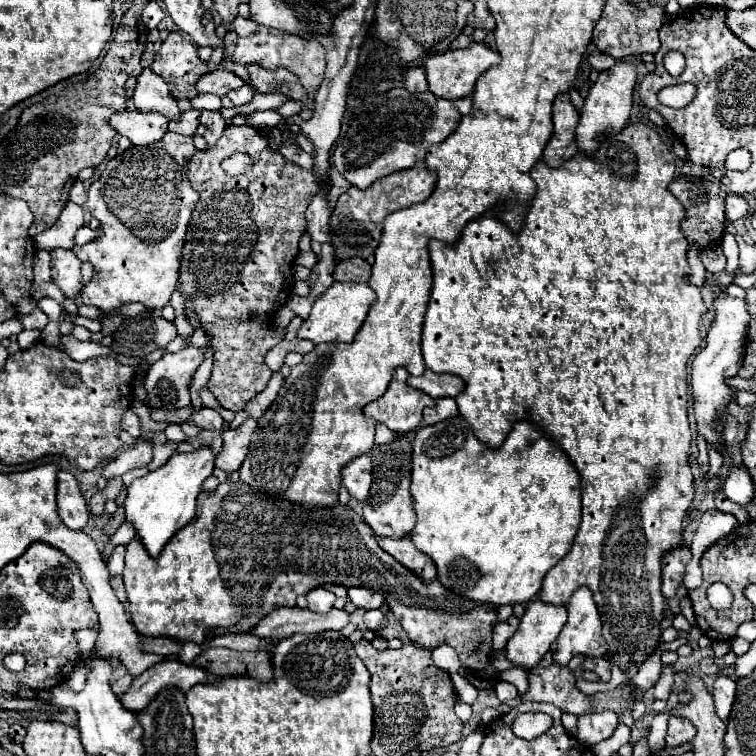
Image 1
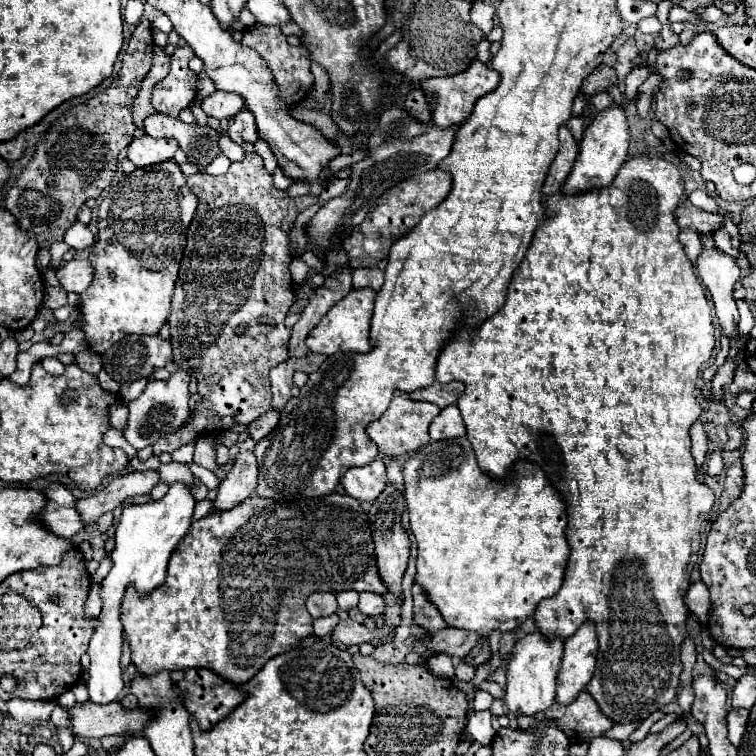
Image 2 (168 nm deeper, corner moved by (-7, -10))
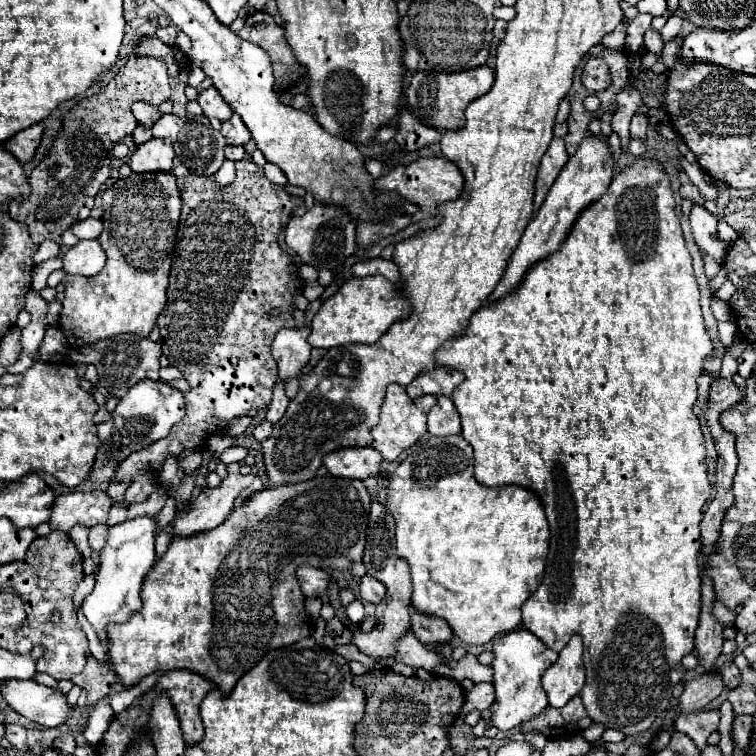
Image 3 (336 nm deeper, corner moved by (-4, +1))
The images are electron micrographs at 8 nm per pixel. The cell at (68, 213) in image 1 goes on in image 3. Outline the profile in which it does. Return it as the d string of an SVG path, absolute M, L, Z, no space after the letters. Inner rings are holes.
M85 218L71 226L71 230L77 238L97 238L101 234L101 228L103 228L103 222L95 220L95 218Z

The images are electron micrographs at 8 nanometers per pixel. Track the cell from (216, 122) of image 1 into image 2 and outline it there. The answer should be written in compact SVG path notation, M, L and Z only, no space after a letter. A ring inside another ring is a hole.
M228 135L220 137L220 149L230 161L240 161L244 157L244 149L238 143L234 143Z

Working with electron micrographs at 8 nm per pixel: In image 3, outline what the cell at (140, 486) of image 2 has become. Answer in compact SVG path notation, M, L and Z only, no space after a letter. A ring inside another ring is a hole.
M101 490L93 492L69 492L55 498L55 508L51 512L51 528L69 532L73 526L95 526L107 522L113 498Z

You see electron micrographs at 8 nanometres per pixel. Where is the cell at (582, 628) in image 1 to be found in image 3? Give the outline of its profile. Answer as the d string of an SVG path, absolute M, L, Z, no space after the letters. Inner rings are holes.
M571 636L569 644L559 652L559 660L545 672L543 688L547 690L549 704L555 708L565 706L585 684L583 642L581 636Z

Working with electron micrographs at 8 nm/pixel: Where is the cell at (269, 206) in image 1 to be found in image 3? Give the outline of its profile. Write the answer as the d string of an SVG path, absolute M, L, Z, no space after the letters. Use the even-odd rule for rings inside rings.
M245 153L243 160L235 162L235 168L237 168L237 174L235 174L235 180L229 184L229 186L219 186L215 184L215 176L199 176L199 174L187 174L183 178L177 180L179 184L179 190L181 190L181 200L183 200L183 208L181 208L181 220L179 220L179 230L177 230L177 244L175 244L175 256L173 256L173 264L171 264L171 276L169 276L169 288L167 288L167 304L163 308L163 312L159 314L157 318L157 326L161 330L161 348L163 348L163 354L169 358L169 364L171 366L177 366L185 380L191 384L191 390L185 392L185 416L179 424L175 424L171 428L171 432L163 438L163 440L157 440L155 444L149 444L147 448L131 454L127 460L121 462L119 470L117 470L117 482L123 482L123 480L133 480L135 472L139 468L147 468L147 470L159 470L161 462L165 460L165 456L173 454L173 456L179 456L185 448L191 448L191 450L203 450L205 448L205 438L211 436L211 434L223 434L223 428L233 420L233 418L239 418L239 416L245 416L249 414L253 408L261 410L265 406L271 404L271 386L277 378L277 364L275 364L275 358L271 356L271 340L275 338L275 332L279 332L281 328L293 328L295 326L295 320L291 316L291 306L293 306L293 296L297 292L297 288L301 286L301 282L297 280L297 276L293 274L293 258L279 246L279 232L287 226L287 220L299 212L299 208L303 208L303 198L299 196L291 196L285 192L283 186L277 186L273 182L269 182L263 173L263 168L257 166L251 159L250 153Z

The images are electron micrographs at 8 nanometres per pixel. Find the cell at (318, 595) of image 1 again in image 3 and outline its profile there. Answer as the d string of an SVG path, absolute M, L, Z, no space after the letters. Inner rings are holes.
M303 566L297 572L297 580L299 580L303 592L317 596L319 592L327 592L331 576L327 572L323 572L323 570L317 570L317 568L311 568L311 566Z

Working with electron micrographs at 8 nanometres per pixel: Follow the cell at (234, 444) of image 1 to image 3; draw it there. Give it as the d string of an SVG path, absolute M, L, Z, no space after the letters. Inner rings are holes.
M229 464L221 486L205 488L187 508L187 512L175 518L173 536L191 536L199 530L211 530L219 526L235 506L235 498L251 486L253 478L255 474L241 474L239 464Z

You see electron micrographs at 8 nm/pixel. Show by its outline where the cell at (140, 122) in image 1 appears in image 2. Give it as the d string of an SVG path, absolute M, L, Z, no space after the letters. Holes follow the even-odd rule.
M140 135L128 145L128 159L136 167L152 167L162 161L174 159L178 143L174 139L154 139L150 135Z

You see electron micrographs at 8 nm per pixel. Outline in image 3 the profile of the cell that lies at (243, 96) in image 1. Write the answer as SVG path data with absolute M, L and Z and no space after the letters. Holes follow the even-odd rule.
M233 114L229 120L223 122L221 134L225 136L227 144L247 144L251 140L251 132L247 130L247 126L239 118L239 114Z

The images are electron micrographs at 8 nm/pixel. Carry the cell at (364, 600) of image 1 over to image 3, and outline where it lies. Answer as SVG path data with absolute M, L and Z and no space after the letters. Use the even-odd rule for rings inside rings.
M367 574L359 582L359 592L361 592L361 598L371 604L379 604L385 598L385 586Z

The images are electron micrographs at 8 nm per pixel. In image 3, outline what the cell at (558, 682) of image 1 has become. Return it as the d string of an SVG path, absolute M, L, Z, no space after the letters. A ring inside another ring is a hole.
M573 696L563 708L547 706L541 714L533 716L531 720L523 722L519 728L521 732L543 732L547 736L567 736L585 730L593 720L587 716L581 696Z

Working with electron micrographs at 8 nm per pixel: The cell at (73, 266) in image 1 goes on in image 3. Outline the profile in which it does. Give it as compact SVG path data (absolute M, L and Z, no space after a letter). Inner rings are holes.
M79 240L63 254L63 270L67 274L95 276L105 266L105 252L97 240Z

